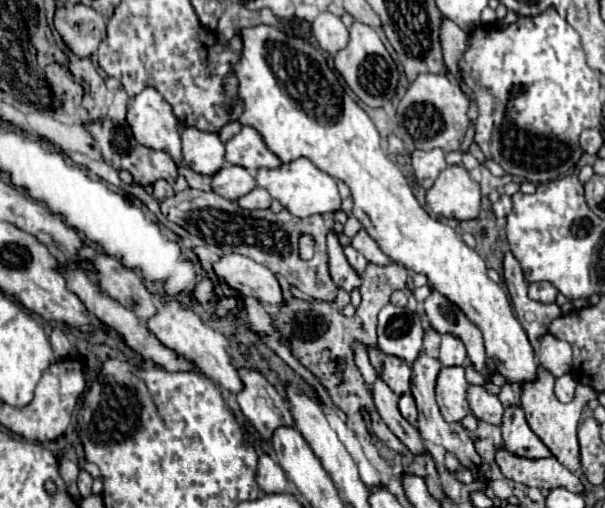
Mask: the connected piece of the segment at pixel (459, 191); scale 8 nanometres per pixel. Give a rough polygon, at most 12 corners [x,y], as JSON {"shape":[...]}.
{"shape":[[462,164],[446,166],[426,192],[436,216],[472,220],[480,184]]}

